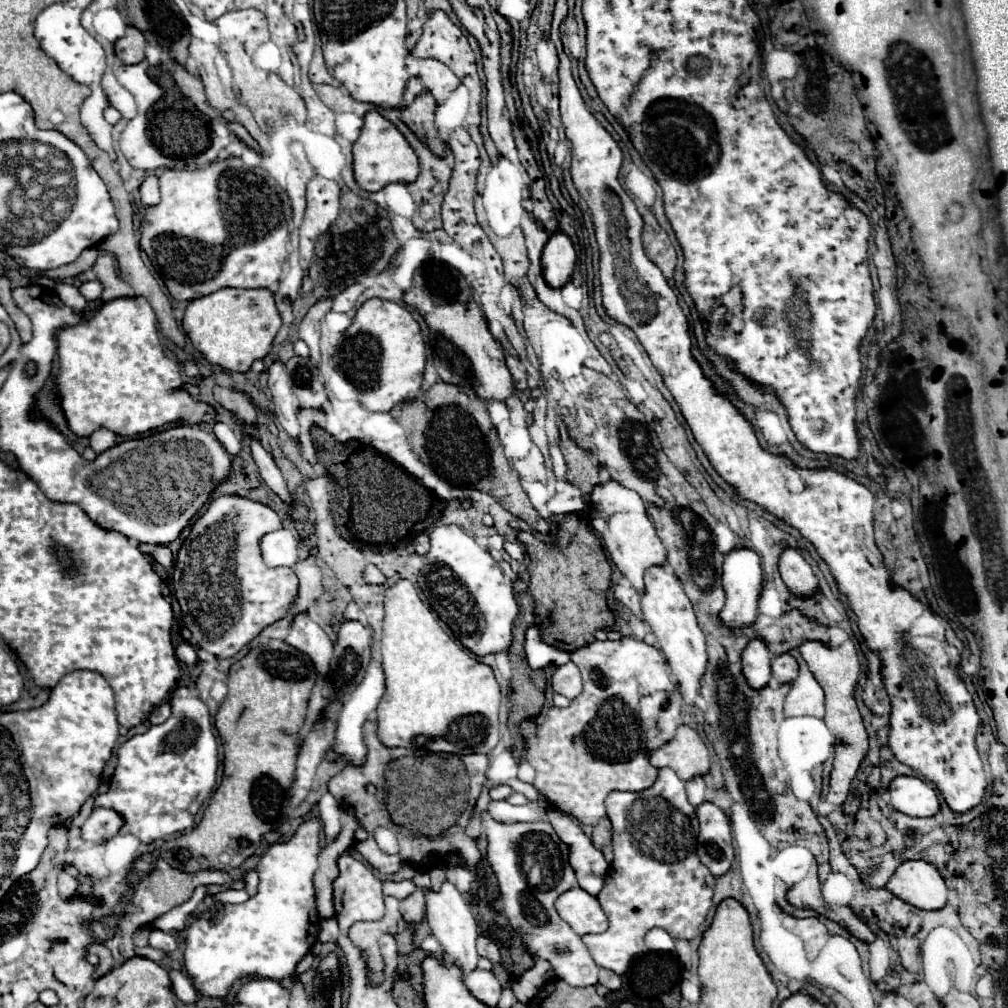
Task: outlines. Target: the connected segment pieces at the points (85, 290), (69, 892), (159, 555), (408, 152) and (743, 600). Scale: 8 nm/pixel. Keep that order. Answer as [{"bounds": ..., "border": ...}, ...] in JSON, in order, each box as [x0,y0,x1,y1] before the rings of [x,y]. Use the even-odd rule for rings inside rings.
[{"bounds":[79,282,101,302],"border":[[[83,282],[81,286],[79,286],[79,292],[81,292],[81,296],[87,300],[87,302],[93,302],[93,300],[97,300],[99,296],[101,296],[101,282]]]},{"bounds":[59,870,77,900],"border":[[[61,870],[61,874],[59,874],[59,896],[63,900],[69,900],[75,896],[75,888],[77,888],[75,878],[69,876],[65,870]]]},{"bounds":[151,546,174,570],"border":[[[155,546],[155,550],[153,550],[151,556],[153,556],[153,558],[155,558],[155,560],[157,560],[165,570],[169,570],[173,567],[174,557],[167,546]]]},{"bounds":[353,110,419,192],"border":[[[369,110],[363,122],[365,124],[361,128],[361,136],[353,144],[353,168],[357,184],[369,192],[377,192],[389,182],[413,182],[419,174],[419,162],[407,138],[377,110]]]},{"bounds":[721,548,763,628],"border":[[[735,548],[729,554],[725,554],[725,562],[723,562],[723,590],[727,596],[727,602],[721,610],[721,620],[729,626],[729,628],[737,628],[737,626],[747,626],[751,622],[755,622],[757,618],[757,600],[763,588],[763,570],[761,570],[761,558],[755,550],[751,548]]]}]

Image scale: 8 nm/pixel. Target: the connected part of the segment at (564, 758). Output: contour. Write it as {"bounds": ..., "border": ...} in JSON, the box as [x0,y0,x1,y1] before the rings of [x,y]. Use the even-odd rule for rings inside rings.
{"bounds":[521,636,683,826],"border":[[[623,636],[617,642],[595,640],[593,644],[571,652],[571,662],[575,662],[583,674],[583,692],[567,708],[551,708],[541,722],[531,718],[523,720],[521,736],[527,744],[525,760],[537,772],[533,782],[535,790],[541,792],[557,810],[575,816],[583,824],[595,826],[599,818],[607,816],[605,798],[609,792],[639,792],[655,782],[657,768],[649,764],[649,754],[673,738],[681,724],[683,698],[679,686],[667,672],[667,662],[661,650],[629,636]]]}

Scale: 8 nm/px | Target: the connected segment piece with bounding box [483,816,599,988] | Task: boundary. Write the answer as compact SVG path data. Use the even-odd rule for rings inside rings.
M485 816L483 820L487 834L487 860L497 876L505 916L511 926L523 936L523 944L529 952L549 960L557 978L565 980L571 986L595 986L599 968L591 958L587 946L581 942L581 936L561 920L555 910L555 900L565 890L577 886L575 872L569 864L569 846L561 842L553 826L547 824L527 824L527 822L495 822Z

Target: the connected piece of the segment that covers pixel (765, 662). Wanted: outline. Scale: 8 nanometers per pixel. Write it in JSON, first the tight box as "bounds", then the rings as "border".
{"bounds":[743,638,771,690],"border":[[[753,638],[743,650],[743,674],[755,690],[767,686],[771,678],[771,652],[761,638]]]}

